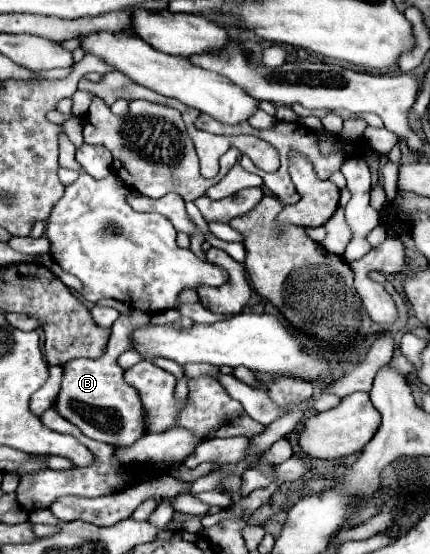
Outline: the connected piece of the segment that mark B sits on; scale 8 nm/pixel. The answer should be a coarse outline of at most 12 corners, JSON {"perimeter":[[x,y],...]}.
{"perimeter":[[135,310],[111,326],[97,360],[63,366],[55,404],[89,438],[131,446],[145,436],[137,390],[117,366]]}

